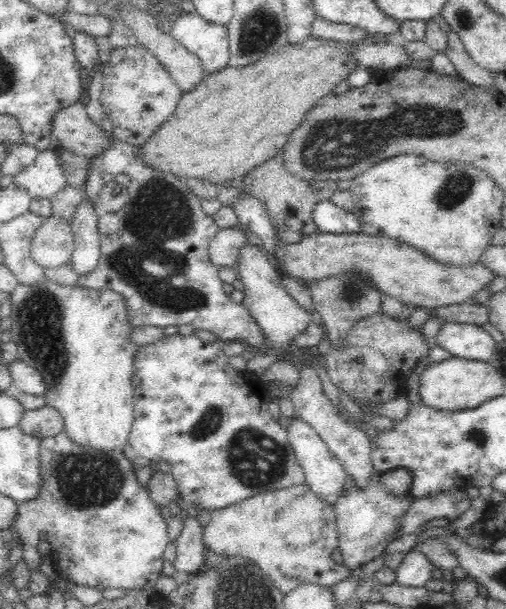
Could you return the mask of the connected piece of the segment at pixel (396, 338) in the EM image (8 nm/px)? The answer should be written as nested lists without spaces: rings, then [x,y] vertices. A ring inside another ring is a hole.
[[[379,311],[357,321],[347,335],[347,343],[344,348],[339,350],[339,348],[331,347],[324,365],[331,381],[338,387],[339,391],[349,393],[349,396],[359,406],[370,402],[383,404],[401,396],[403,385],[407,383],[411,369],[417,365],[419,359],[426,359],[427,353],[429,353],[429,346],[427,346],[420,331],[414,331],[414,329],[408,327],[405,314],[404,319],[401,319],[401,321],[393,321],[389,317],[383,317],[383,313]]]

